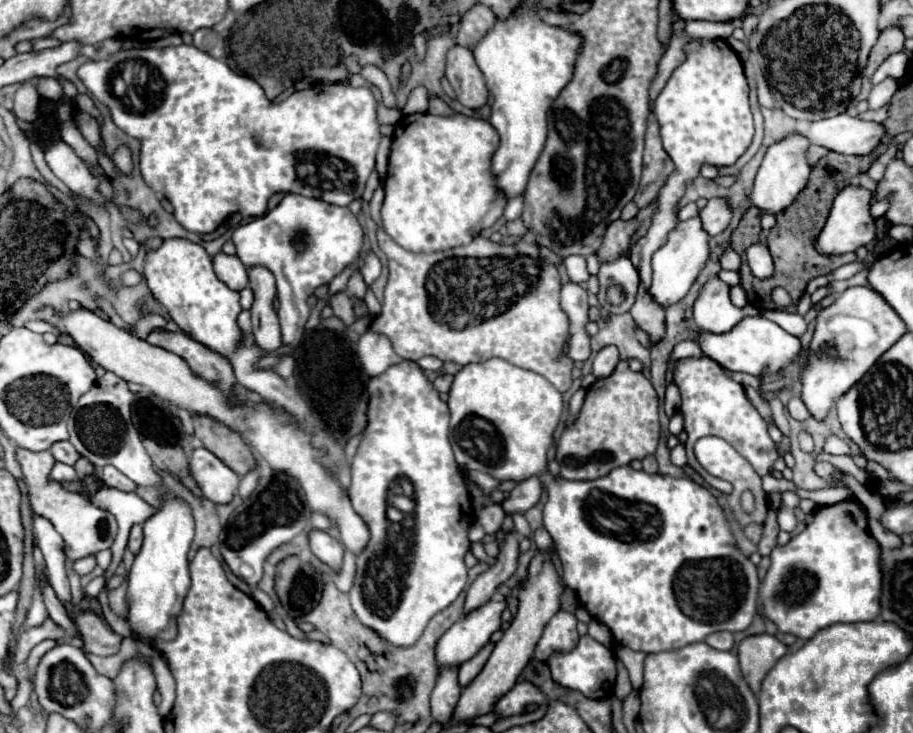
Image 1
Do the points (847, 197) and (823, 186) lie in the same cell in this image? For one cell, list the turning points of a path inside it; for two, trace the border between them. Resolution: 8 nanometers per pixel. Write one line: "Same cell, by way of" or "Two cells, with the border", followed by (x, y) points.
Two cells, with the border (851, 183), (842, 188), (836, 198), (834, 198), (834, 203), (825, 226), (815, 241), (815, 247), (818, 249), (818, 252), (825, 255), (855, 252)

